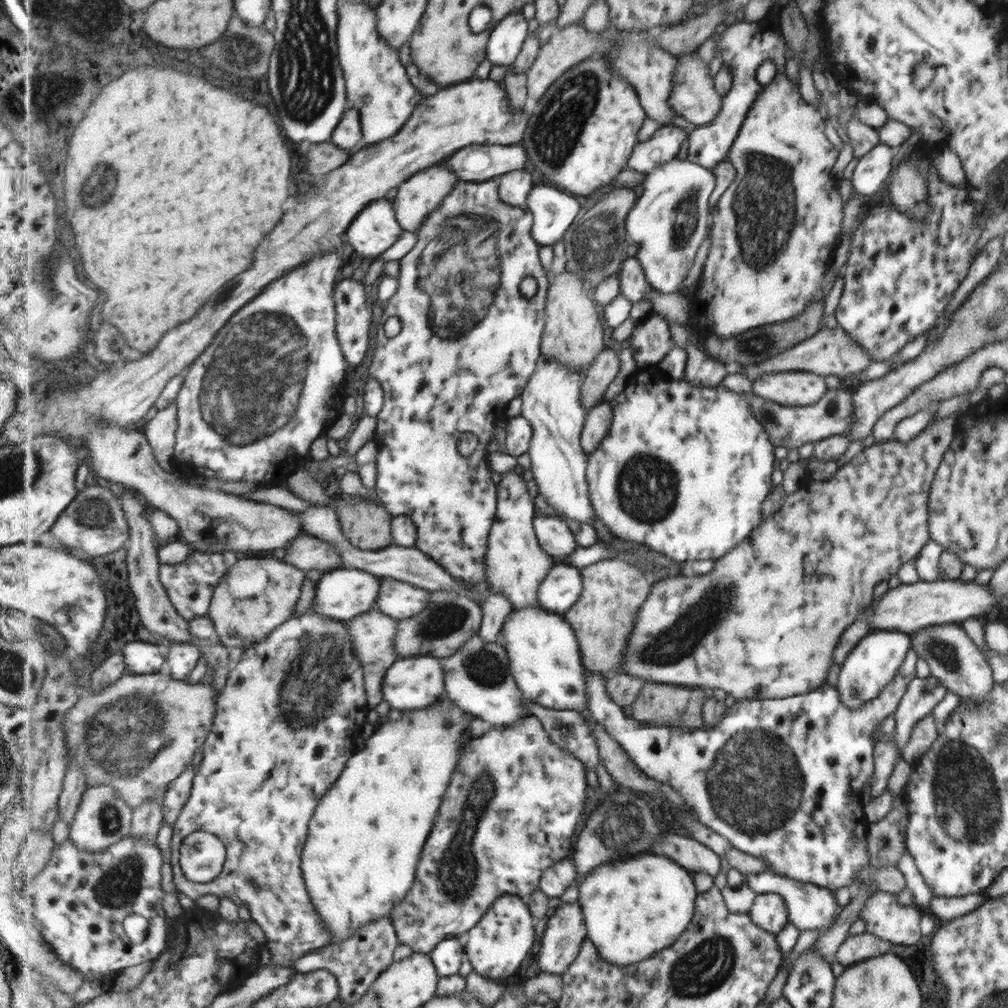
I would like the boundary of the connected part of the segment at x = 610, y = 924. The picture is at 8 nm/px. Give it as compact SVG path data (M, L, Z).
M663 855L637 856L603 864L580 884L580 903L586 918L588 938L607 962L637 965L675 945L694 917L697 888L693 875L675 860Z

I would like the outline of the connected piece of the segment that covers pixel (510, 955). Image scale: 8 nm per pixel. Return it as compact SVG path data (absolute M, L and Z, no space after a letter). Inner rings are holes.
M504 894L494 902L487 912L487 918L483 918L475 929L464 938L466 955L468 956L473 971L481 974L483 978L499 983L513 976L523 960L527 958L529 950L535 946L535 922L534 916L524 899L515 894Z

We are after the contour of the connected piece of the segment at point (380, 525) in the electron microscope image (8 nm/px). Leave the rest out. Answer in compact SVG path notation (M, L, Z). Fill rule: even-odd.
M360 499L342 502L336 508L343 532L360 549L377 551L393 544L393 518L382 504L365 504Z

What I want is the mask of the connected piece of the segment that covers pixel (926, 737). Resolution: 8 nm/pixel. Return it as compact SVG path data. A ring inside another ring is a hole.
M932 716L918 720L911 729L905 746L900 750L900 758L907 764L913 763L931 746L938 737L938 732Z

